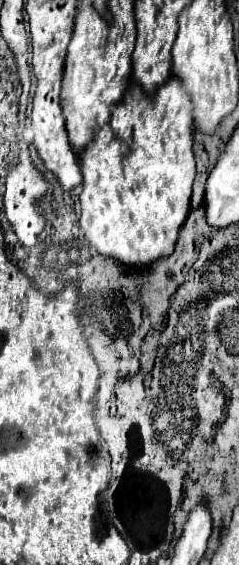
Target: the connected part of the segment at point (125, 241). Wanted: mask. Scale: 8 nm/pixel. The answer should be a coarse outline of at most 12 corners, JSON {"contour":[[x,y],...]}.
{"contour":[[177,77],[131,83],[125,149],[81,153],[81,227],[129,267],[175,249],[195,177]]}

